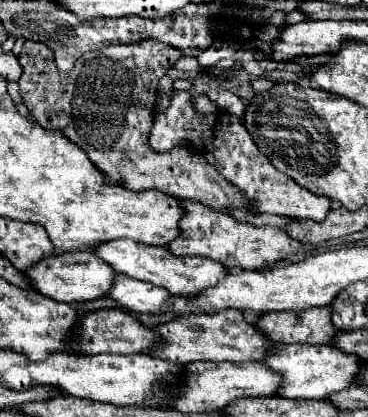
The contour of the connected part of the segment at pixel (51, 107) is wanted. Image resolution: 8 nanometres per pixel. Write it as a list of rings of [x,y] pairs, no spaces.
[[[27,40],[19,54],[19,64],[23,66],[19,88],[33,118],[43,128],[59,130],[71,142],[75,142],[89,156],[89,160],[105,176],[107,182],[127,186],[129,190],[159,190],[163,194],[169,194],[181,200],[183,198],[197,200],[205,206],[211,206],[213,210],[247,208],[253,212],[253,208],[249,208],[249,202],[243,198],[243,194],[239,194],[239,190],[235,190],[233,184],[227,184],[227,180],[221,178],[221,174],[215,174],[215,168],[209,166],[199,152],[191,152],[189,148],[181,146],[181,148],[175,148],[173,152],[157,154],[147,146],[147,134],[153,126],[157,82],[177,58],[181,58],[181,54],[173,46],[159,44],[153,40],[143,40],[139,44],[129,44],[129,46],[107,46],[107,48],[89,50],[75,62],[71,74],[61,74],[55,66],[53,50],[41,42]]]

